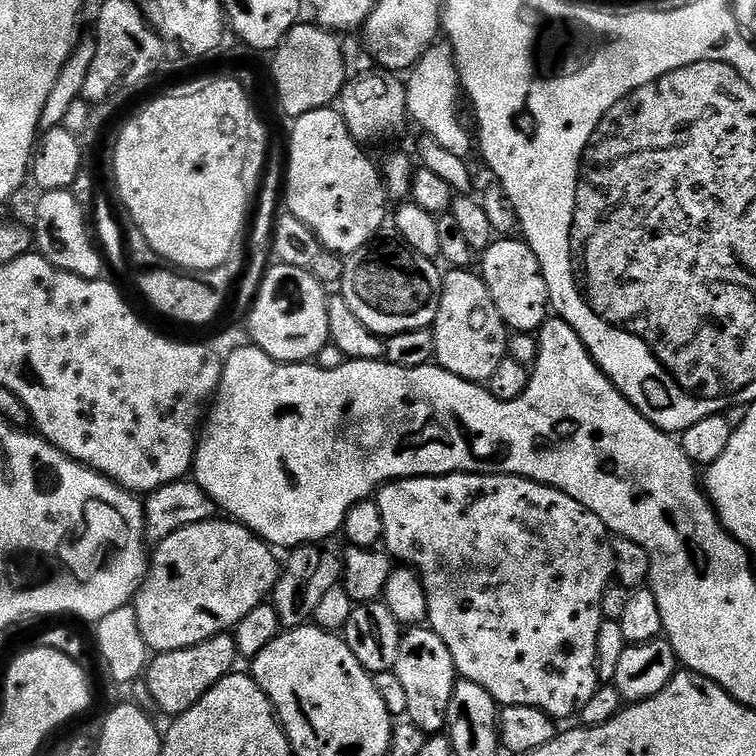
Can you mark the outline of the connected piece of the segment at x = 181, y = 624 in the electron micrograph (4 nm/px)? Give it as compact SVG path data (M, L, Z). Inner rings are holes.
M213 518L186 526L170 534L170 538L159 541L155 548L150 556L144 587L134 601L142 636L153 653L182 650L206 642L220 632L231 633L236 624L254 610L254 606L271 597L282 571L281 561L276 561L277 553L268 541L255 536L249 528L231 518Z

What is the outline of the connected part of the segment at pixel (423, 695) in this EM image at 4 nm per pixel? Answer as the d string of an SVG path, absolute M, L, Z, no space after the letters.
M412 626L403 633L400 657L394 669L396 677L406 689L407 719L424 733L440 734L448 727L448 711L458 683L454 658L430 626Z

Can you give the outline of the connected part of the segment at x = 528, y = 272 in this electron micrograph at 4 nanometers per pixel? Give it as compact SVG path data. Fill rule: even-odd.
M493 239L492 244L482 254L484 269L482 275L502 314L504 323L513 333L539 333L540 328L550 318L552 308L551 292L534 250L523 239Z

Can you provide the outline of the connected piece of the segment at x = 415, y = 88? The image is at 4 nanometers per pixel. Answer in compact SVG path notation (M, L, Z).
M444 42L433 44L432 49L411 69L409 76L412 77L407 77L406 85L411 119L415 122L417 120L425 128L423 131L436 139L438 146L446 146L450 154L471 157L471 152L474 152L474 136L464 129L464 124L460 121L462 85L451 47Z

